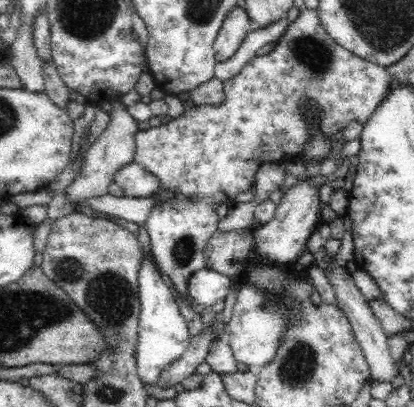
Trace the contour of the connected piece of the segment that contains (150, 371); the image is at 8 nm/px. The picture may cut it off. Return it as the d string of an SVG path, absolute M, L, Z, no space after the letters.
M142 250L142 262L138 270L138 296L140 296L140 326L138 326L138 344L136 344L136 368L140 380L146 384L158 386L158 378L162 372L176 362L190 346L192 336L188 332L186 320L182 318L180 306L174 300L174 288L158 266L154 254Z

